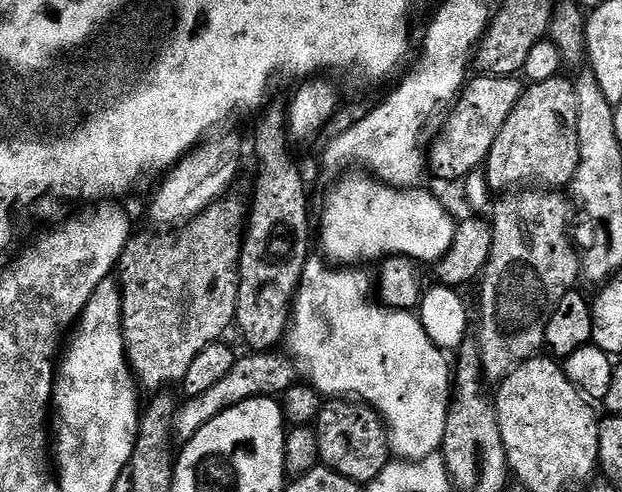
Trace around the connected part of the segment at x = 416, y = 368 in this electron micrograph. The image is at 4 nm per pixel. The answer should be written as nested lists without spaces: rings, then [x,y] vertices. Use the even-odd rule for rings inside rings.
[[[319,258],[308,261],[289,327],[289,342],[295,349],[294,357],[303,361],[301,370],[307,373],[306,381],[324,396],[343,398],[352,394],[352,399],[374,408],[389,431],[389,445],[396,459],[430,459],[447,437],[447,411],[453,395],[453,366],[447,363],[448,355],[435,346],[412,311],[394,310],[376,300],[373,282],[358,274],[358,269],[336,268]]]

